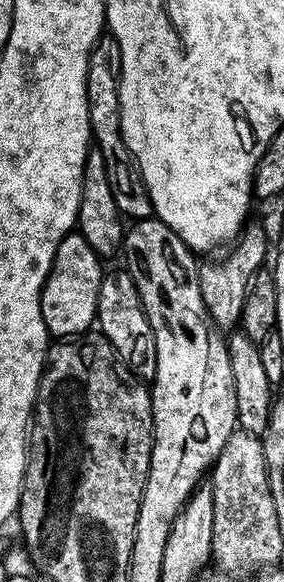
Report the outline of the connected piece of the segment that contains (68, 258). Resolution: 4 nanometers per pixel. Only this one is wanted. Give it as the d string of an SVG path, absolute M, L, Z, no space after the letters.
M79 231L67 233L58 243L58 251L52 260L48 278L40 289L42 319L49 334L56 339L75 339L87 334L96 321L98 291L105 270L100 269L102 258L86 243Z

